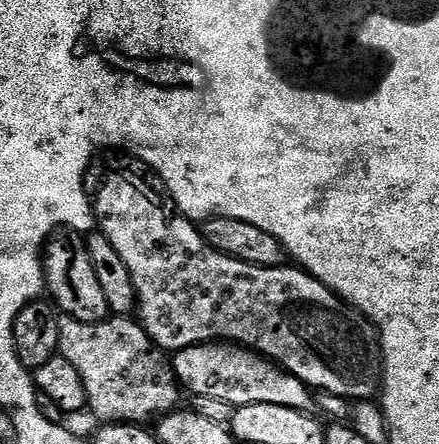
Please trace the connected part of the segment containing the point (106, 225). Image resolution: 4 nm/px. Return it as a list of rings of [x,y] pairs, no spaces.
[[[116,174],[113,178],[106,179],[101,184],[100,191],[94,194],[94,213],[99,233],[104,234],[106,240],[110,240],[110,245],[114,247],[114,252],[118,252],[118,256],[122,256],[122,260],[126,260],[126,268],[130,268],[130,280],[134,280],[134,288],[136,289],[138,321],[150,336],[150,340],[154,340],[156,346],[165,352],[175,352],[182,348],[197,346],[200,342],[227,340],[237,346],[255,350],[257,354],[263,354],[265,358],[272,359],[276,365],[284,367],[289,374],[302,380],[304,385],[309,388],[315,388],[326,394],[337,394],[349,400],[372,400],[377,397],[382,386],[380,333],[377,332],[376,326],[368,317],[359,314],[352,305],[338,297],[330,288],[326,288],[326,284],[319,282],[313,274],[308,274],[295,265],[255,266],[254,264],[246,264],[242,260],[234,260],[230,256],[210,248],[210,244],[206,244],[206,240],[200,234],[195,221],[189,220],[171,209],[168,210],[163,210],[156,203],[155,196],[142,183],[135,182],[134,179],[127,178],[124,174]]]

